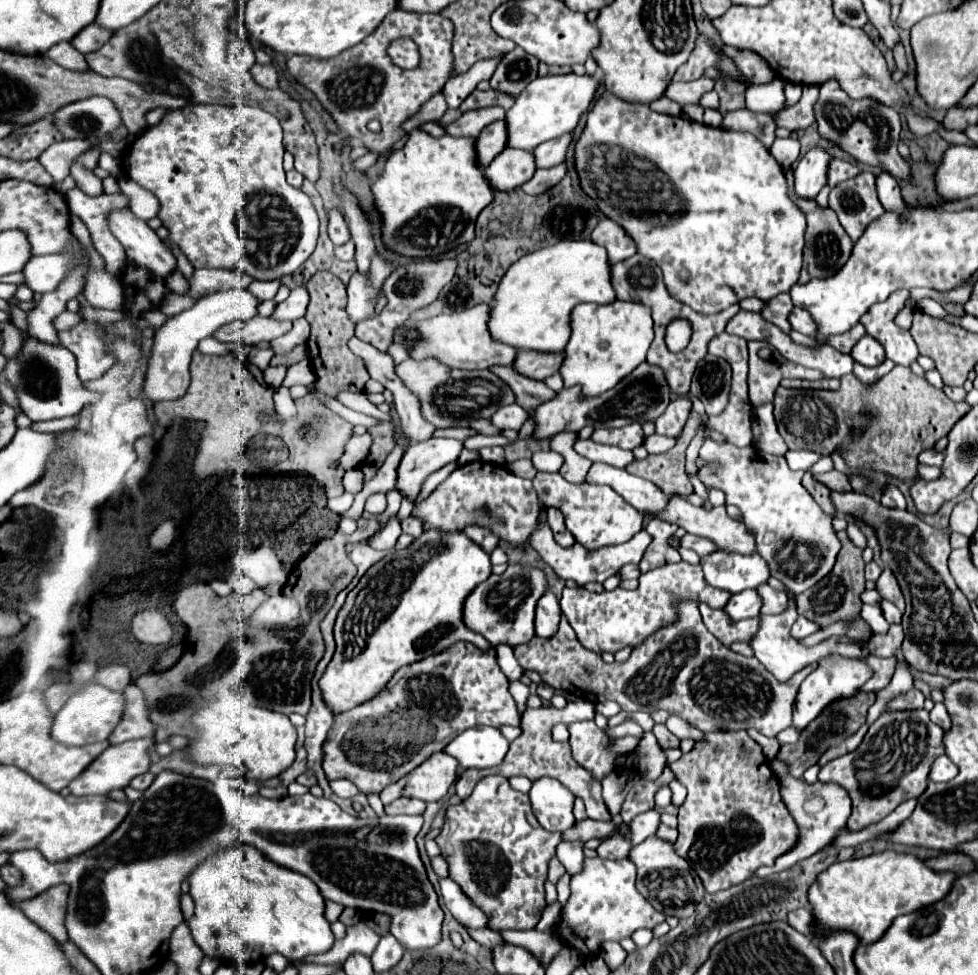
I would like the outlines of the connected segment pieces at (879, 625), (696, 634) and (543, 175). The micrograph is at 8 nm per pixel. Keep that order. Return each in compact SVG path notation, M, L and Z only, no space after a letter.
M864 604L862 606L862 618L868 622L868 626L872 628L872 632L886 632L888 630L888 622L884 620L884 614L882 614L882 608L880 606L870 606L870 604Z
M682 602L678 606L680 620L636 646L624 664L606 664L598 654L586 650L574 636L566 616L560 618L554 636L534 636L534 640L518 644L514 656L524 670L536 670L552 688L562 688L592 704L614 700L626 712L668 710L704 732L758 728L764 736L776 736L788 728L798 686L816 664L798 670L788 682L778 682L756 658L734 654L720 644L706 630L702 616L692 612L698 612L698 604Z
M558 164L554 168L546 168L546 170L536 170L534 176L522 184L522 190L526 194L542 194L546 190L550 190L554 184L558 184L566 174L566 166L564 164Z

